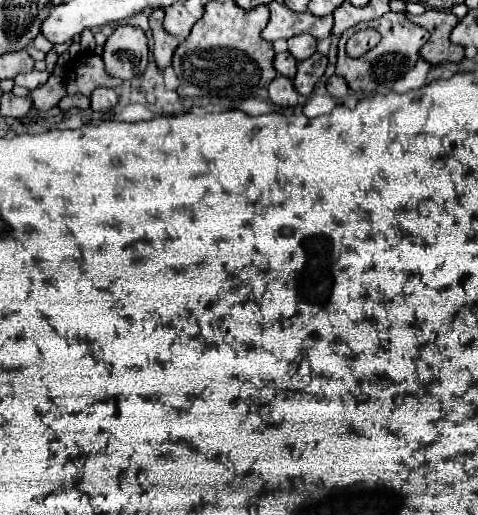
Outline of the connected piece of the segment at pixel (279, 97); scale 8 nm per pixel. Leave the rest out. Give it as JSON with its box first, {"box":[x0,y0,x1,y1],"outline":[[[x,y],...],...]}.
{"box":[268,75,298,107],"outline":[[[278,75],[270,87],[268,87],[268,93],[270,93],[270,101],[274,105],[280,105],[280,107],[296,107],[298,105],[298,91],[294,89],[292,81],[284,75]]]}

